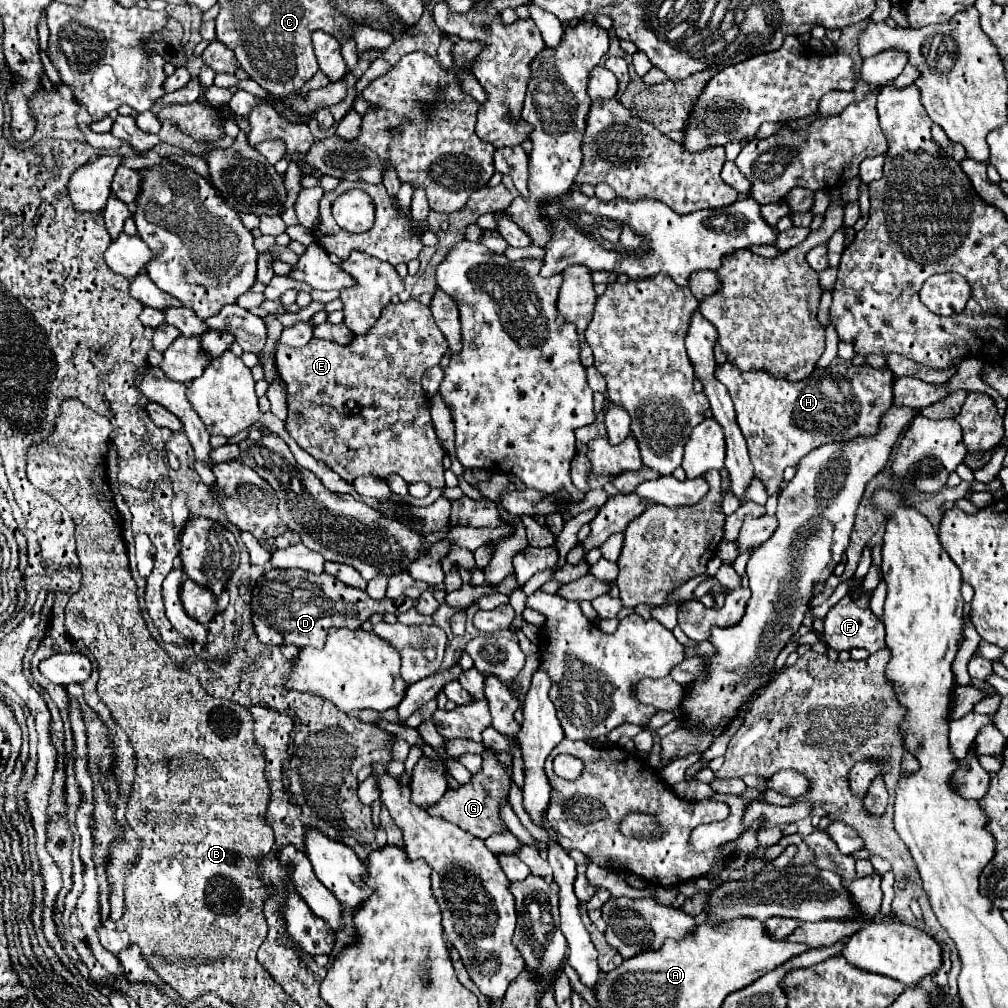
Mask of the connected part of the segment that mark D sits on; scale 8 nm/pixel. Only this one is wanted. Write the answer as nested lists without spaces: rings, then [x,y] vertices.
[[[268,570],[252,590],[252,624],[262,644],[292,644],[292,646],[314,646],[322,648],[326,642],[328,628],[346,626],[360,628],[370,614],[402,614],[414,606],[414,600],[406,596],[374,600],[364,590],[350,588],[338,582],[334,576],[314,576],[304,570]]]

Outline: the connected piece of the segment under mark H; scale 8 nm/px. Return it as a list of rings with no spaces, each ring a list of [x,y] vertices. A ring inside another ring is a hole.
[[[722,364],[716,368],[716,378],[728,388],[730,398],[736,408],[738,426],[748,442],[748,452],[752,454],[752,466],[756,470],[756,478],[764,484],[768,496],[774,496],[782,488],[782,472],[788,466],[796,466],[800,458],[804,458],[810,450],[834,442],[834,440],[854,440],[854,438],[870,438],[878,432],[880,420],[886,410],[892,406],[892,378],[890,370],[876,370],[872,366],[828,366],[816,368],[808,378],[800,382],[778,380],[768,376],[762,370],[742,372],[734,364]]]

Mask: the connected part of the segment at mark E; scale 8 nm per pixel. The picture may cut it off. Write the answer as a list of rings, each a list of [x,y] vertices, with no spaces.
[[[418,300],[388,304],[378,322],[364,336],[354,336],[350,346],[318,338],[312,338],[302,348],[280,344],[274,360],[276,372],[286,384],[286,430],[290,438],[310,456],[326,462],[346,482],[352,482],[358,476],[386,478],[398,474],[408,484],[426,482],[430,488],[442,488],[444,448],[434,434],[430,406],[420,378],[430,366],[440,364],[446,348],[446,338],[436,328],[430,308]]]

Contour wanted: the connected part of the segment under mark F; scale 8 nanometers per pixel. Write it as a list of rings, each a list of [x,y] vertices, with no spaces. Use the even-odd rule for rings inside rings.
[[[870,594],[852,602],[844,596],[824,618],[826,642],[832,650],[864,648],[876,652],[884,646],[884,624],[868,608]]]

